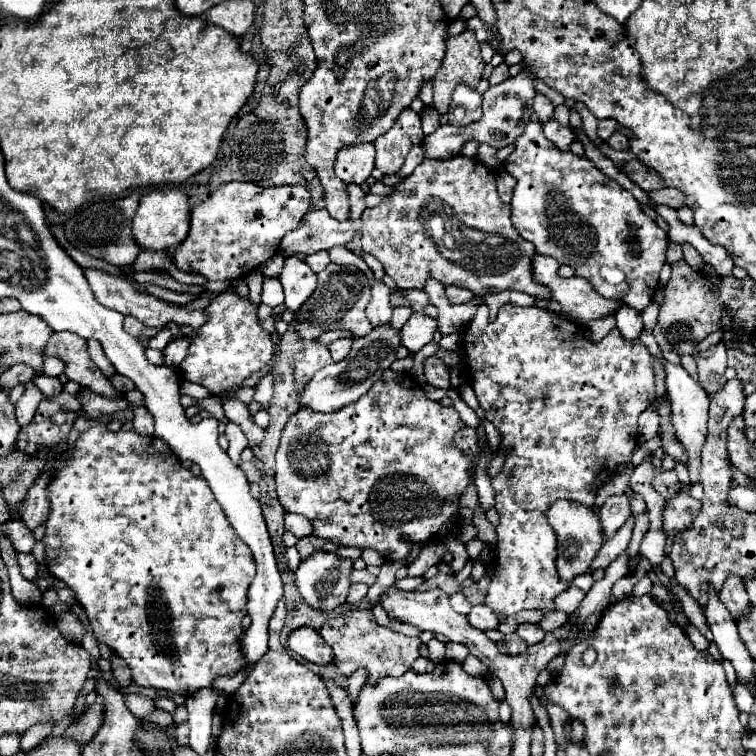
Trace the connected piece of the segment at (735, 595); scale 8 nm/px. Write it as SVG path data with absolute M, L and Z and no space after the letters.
M735 573L727 575L727 579L719 591L719 599L729 609L733 619L743 615L743 611L747 611L747 607L749 607L749 599L747 599L747 591L743 587L743 581Z

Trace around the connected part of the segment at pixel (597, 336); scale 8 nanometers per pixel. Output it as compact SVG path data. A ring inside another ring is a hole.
M609 315L607 319L591 320L585 326L591 341L601 341L607 333L611 333L611 329L615 329L615 317Z

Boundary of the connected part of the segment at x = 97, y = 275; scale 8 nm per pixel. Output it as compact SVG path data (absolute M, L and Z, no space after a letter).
M85 269L85 277L95 293L95 299L107 307L107 309L113 309L113 311L119 311L123 315L135 315L143 325L147 327L163 327L167 323L177 323L177 325L191 325L193 329L199 329L203 323L205 323L205 311L199 309L199 311L185 311L183 307L177 307L177 305L169 305L153 295L147 295L147 293L139 293L129 279L125 277L113 277L105 271L97 271L97 269Z

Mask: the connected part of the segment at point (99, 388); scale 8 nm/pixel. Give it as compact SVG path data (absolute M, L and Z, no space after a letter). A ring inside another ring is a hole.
M67 331L53 333L45 347L45 355L59 357L65 363L65 375L71 381L77 381L79 385L89 387L105 397L117 395L117 391L111 387L111 381L87 355L87 341L83 341L79 335L71 335Z

